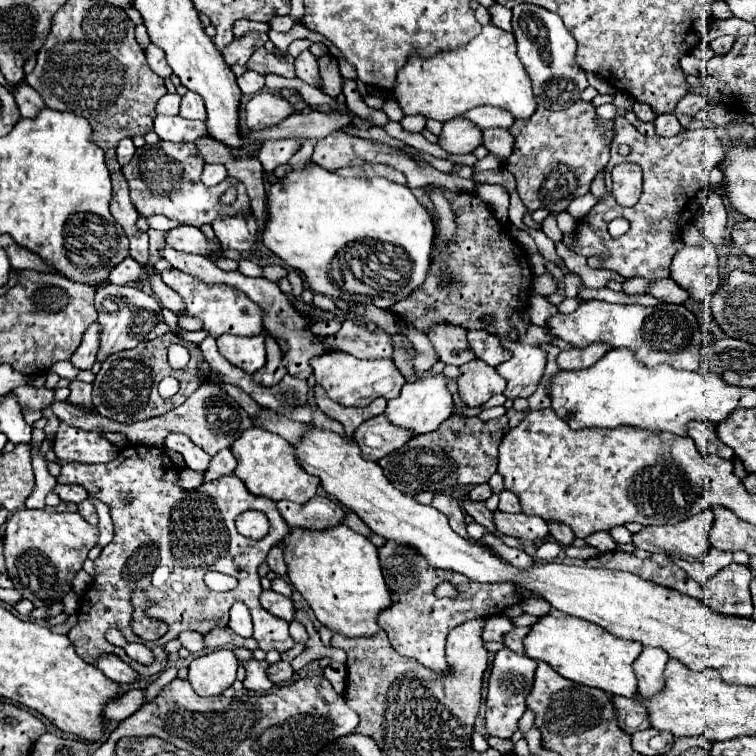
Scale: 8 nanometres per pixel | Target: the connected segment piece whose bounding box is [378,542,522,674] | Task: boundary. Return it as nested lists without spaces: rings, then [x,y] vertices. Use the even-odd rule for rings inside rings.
[[[386,542],[378,552],[380,552],[382,572],[384,572],[386,584],[394,600],[394,604],[378,616],[378,624],[388,634],[390,644],[394,646],[398,654],[406,658],[414,658],[422,666],[438,674],[446,674],[446,670],[450,670],[444,648],[446,648],[448,632],[452,628],[476,616],[490,618],[496,614],[504,614],[510,606],[522,600],[514,584],[480,584],[480,582],[468,580],[466,576],[458,572],[432,568],[410,546]],[[442,580],[450,580],[458,588],[458,598],[436,598],[434,596],[434,588]]]

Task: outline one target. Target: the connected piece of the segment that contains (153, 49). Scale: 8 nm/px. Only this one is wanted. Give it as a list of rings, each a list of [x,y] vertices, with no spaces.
[[[148,44],[146,48],[146,58],[148,58],[148,66],[160,76],[160,78],[170,78],[172,76],[172,68],[166,62],[166,54],[162,52],[162,48],[158,48],[156,44]]]

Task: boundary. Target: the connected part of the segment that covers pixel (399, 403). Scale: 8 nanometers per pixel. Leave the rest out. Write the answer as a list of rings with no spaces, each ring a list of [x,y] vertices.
[[[434,374],[434,376],[426,376],[426,378],[416,378],[414,382],[406,382],[402,386],[400,396],[390,400],[388,408],[386,408],[386,416],[392,424],[410,428],[416,434],[426,434],[426,432],[438,430],[438,426],[446,418],[450,418],[452,412],[454,412],[452,394],[448,390],[448,380],[444,374]]]

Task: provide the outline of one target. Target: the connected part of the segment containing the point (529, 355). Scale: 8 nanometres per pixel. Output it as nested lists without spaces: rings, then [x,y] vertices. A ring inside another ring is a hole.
[[[498,336],[502,348],[506,348],[512,358],[498,364],[496,372],[506,378],[508,386],[504,394],[508,398],[528,398],[534,394],[546,366],[546,354],[540,348],[532,348],[522,344],[520,340],[512,340],[508,336]]]

